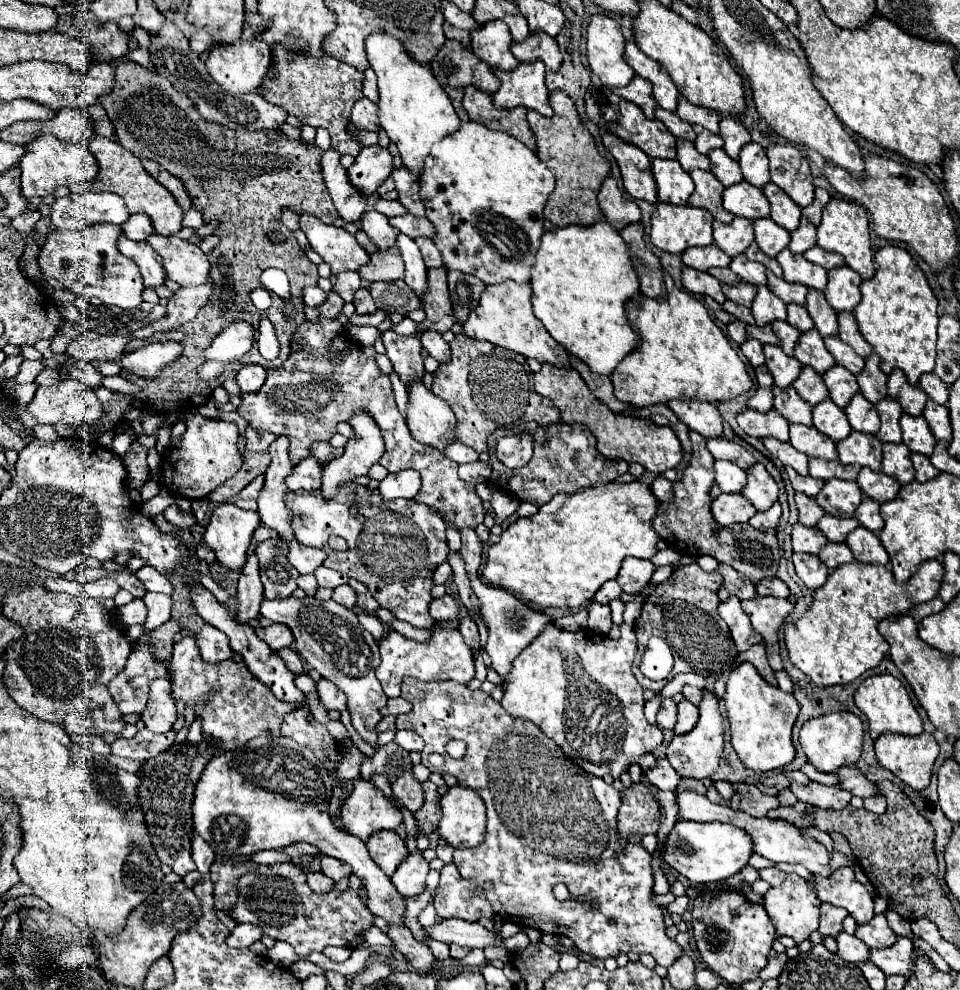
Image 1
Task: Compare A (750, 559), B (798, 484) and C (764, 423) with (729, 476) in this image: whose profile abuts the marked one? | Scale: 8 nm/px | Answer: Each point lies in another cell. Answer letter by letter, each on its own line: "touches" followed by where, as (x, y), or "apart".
A: touches (714, 471)
B: apart
C: apart

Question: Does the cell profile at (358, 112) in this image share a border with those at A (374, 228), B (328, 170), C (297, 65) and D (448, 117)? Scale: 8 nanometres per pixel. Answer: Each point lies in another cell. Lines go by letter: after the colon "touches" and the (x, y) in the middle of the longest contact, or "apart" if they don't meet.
A: apart
B: apart
C: touches (353, 106)
D: touches (378, 115)

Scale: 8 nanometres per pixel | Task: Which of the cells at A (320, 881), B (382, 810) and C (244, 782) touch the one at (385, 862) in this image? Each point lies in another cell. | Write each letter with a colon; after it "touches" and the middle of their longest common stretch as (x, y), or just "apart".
A: apart
B: touches (378, 831)
C: touches (374, 861)

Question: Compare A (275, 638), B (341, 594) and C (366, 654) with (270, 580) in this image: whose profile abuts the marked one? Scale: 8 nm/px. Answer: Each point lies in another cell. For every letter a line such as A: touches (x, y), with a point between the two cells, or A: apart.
A: apart
B: apart
C: touches (277, 598)

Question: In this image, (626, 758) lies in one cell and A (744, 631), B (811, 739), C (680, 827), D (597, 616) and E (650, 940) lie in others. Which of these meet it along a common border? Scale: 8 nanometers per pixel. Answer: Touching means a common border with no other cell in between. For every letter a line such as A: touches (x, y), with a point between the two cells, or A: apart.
A: apart
B: apart
C: apart
D: touches (597, 633)
E: touches (551, 739)

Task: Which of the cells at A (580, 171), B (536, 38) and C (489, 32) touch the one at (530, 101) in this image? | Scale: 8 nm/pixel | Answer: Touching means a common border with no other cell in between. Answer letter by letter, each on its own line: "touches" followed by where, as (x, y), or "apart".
A: touches (549, 105)
B: touches (535, 59)
C: touches (507, 70)

